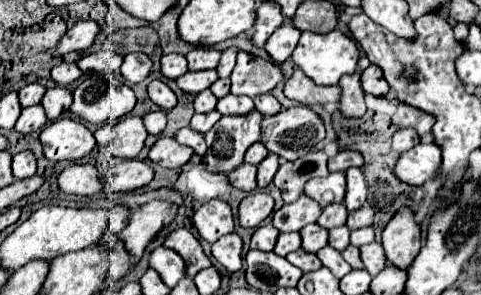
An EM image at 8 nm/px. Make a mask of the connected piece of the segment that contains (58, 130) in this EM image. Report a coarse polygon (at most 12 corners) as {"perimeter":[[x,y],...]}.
{"perimeter":[[70,118],[40,132],[52,162],[80,160],[96,146],[94,134]]}

